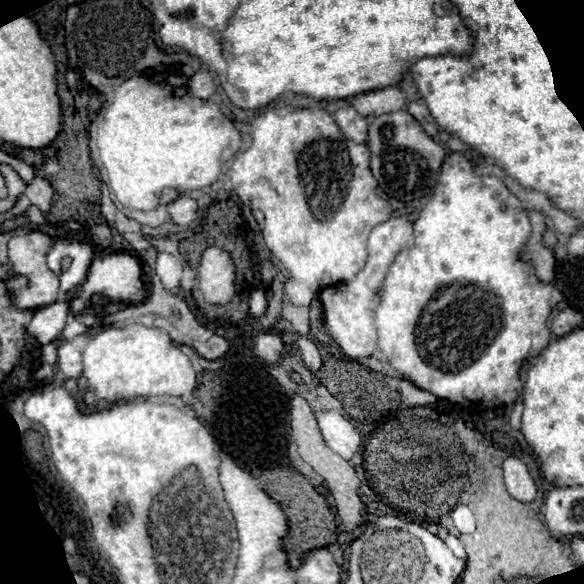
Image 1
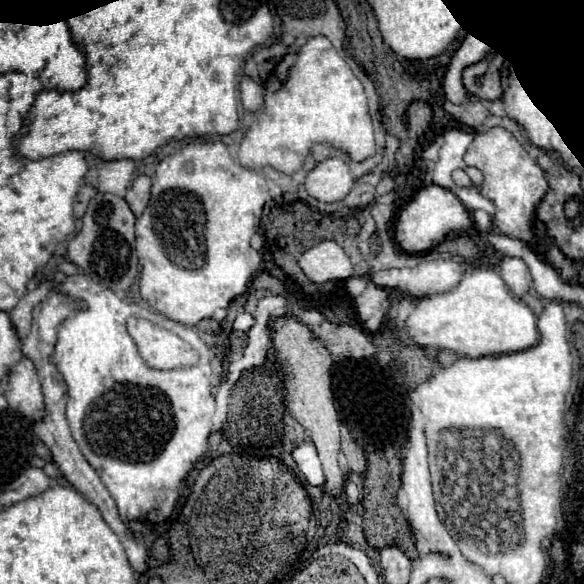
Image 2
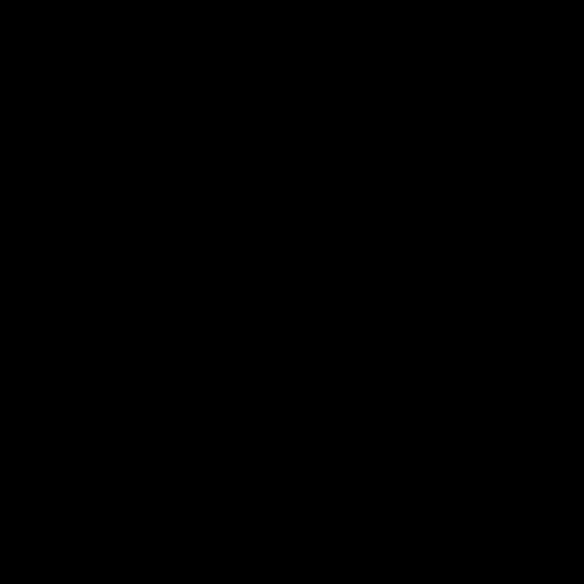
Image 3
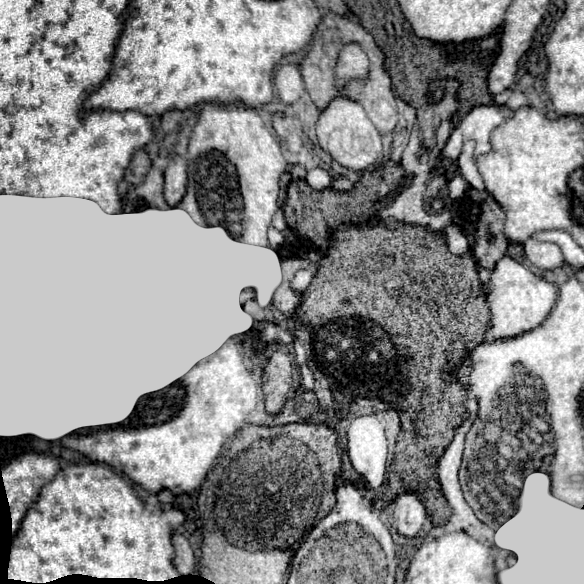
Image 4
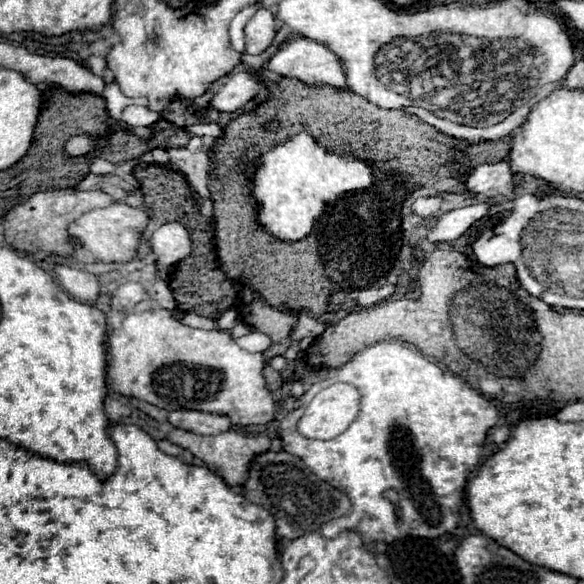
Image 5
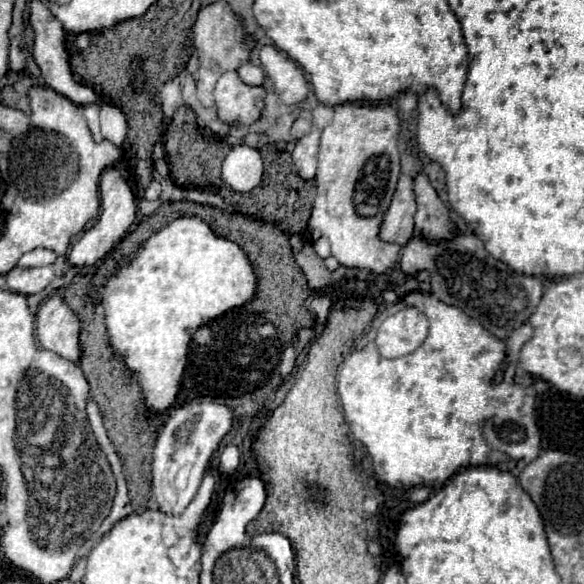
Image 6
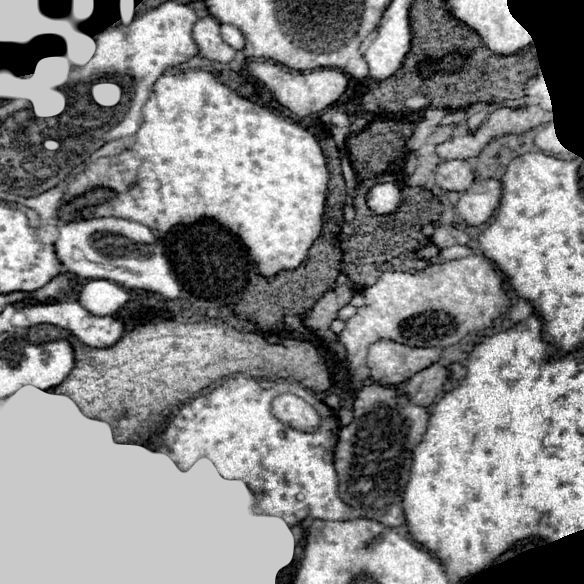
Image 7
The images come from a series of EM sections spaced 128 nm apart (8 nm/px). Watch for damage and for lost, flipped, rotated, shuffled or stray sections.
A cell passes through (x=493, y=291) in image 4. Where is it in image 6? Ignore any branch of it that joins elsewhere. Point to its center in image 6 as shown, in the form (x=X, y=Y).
(x=57, y=329)

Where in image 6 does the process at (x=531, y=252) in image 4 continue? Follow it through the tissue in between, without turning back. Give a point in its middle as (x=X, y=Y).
(x=28, y=281)

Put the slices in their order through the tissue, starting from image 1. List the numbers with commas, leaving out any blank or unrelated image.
1, 2, 4, 5, 6, 7

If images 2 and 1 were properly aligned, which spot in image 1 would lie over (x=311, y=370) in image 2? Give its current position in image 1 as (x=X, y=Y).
(x=284, y=375)

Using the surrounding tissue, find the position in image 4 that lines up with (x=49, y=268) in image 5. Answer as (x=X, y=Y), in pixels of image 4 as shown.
(x=308, y=59)

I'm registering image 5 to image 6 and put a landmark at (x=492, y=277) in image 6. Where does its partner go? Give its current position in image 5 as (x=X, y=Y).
(x=274, y=500)

